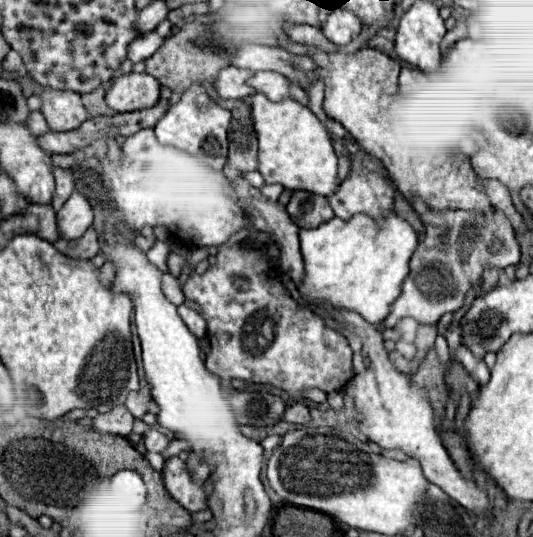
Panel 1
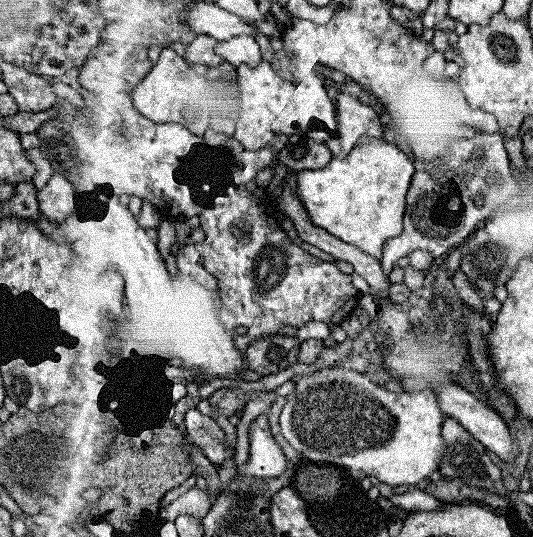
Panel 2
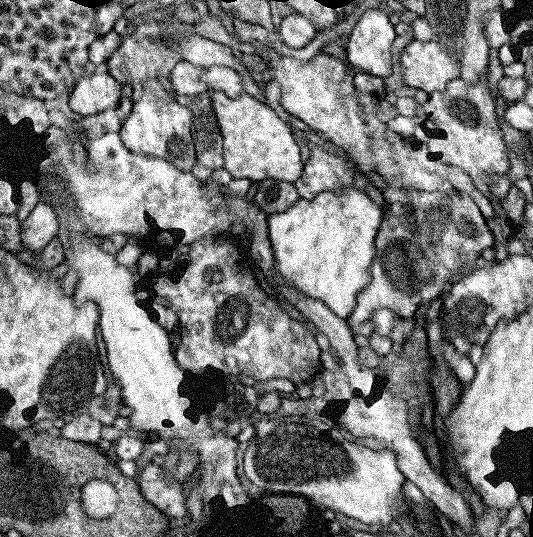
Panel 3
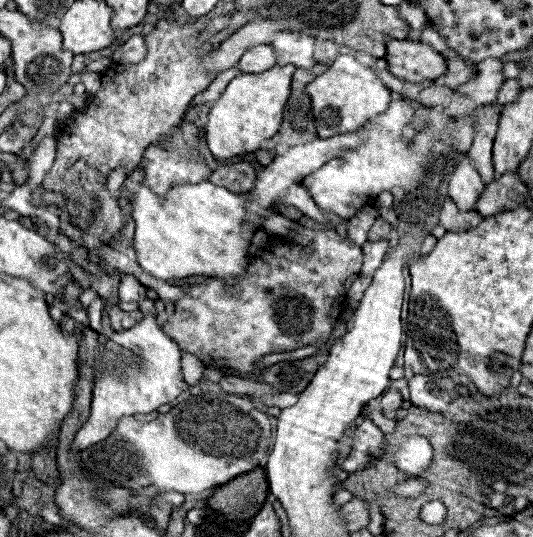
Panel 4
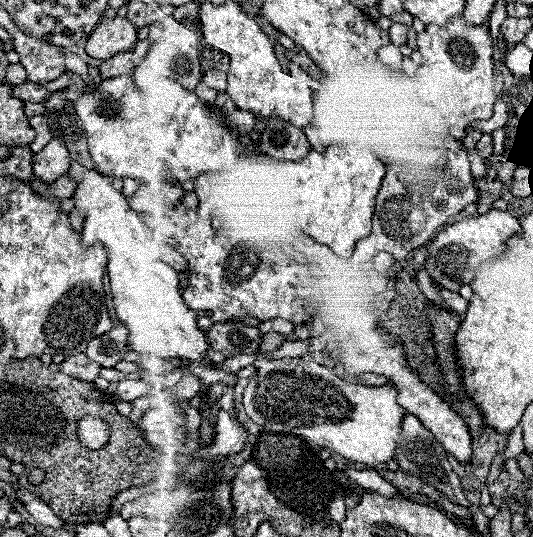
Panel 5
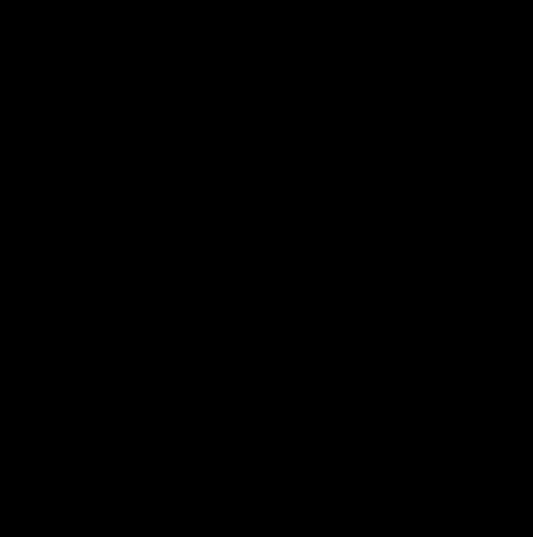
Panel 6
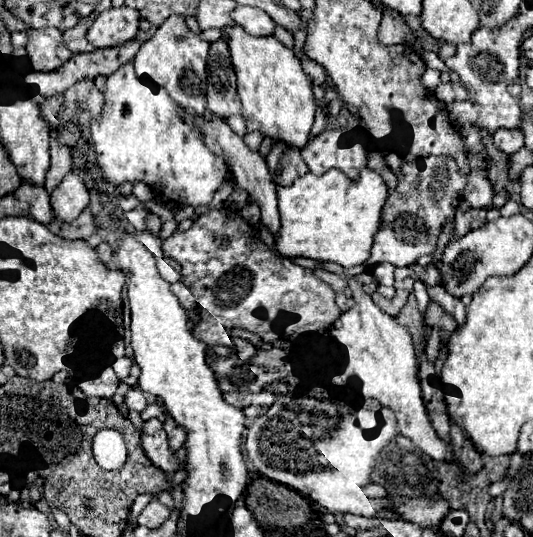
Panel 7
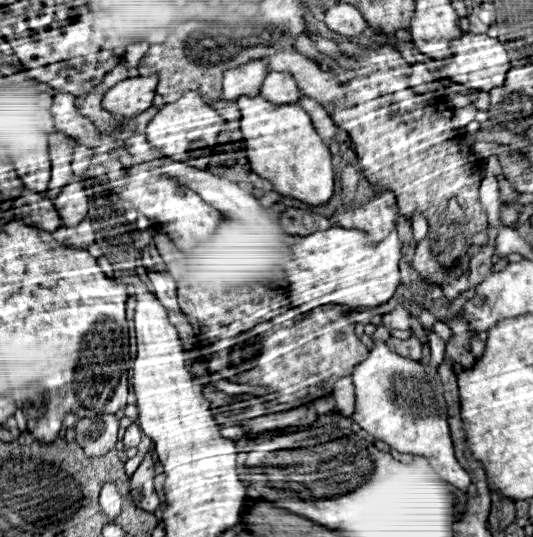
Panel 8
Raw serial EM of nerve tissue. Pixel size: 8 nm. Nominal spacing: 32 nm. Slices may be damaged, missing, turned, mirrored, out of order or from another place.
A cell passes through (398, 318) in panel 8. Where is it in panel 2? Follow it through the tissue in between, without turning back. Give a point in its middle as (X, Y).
(422, 259)

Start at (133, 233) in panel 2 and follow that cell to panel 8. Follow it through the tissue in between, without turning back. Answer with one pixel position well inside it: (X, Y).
(199, 497)

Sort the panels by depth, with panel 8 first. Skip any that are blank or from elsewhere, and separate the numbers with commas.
8, 4, 7, 1, 3, 5, 2

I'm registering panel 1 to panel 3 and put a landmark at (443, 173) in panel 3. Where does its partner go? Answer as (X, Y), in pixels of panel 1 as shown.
(481, 189)

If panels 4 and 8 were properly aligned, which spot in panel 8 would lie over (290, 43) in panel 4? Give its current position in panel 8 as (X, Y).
(246, 73)

